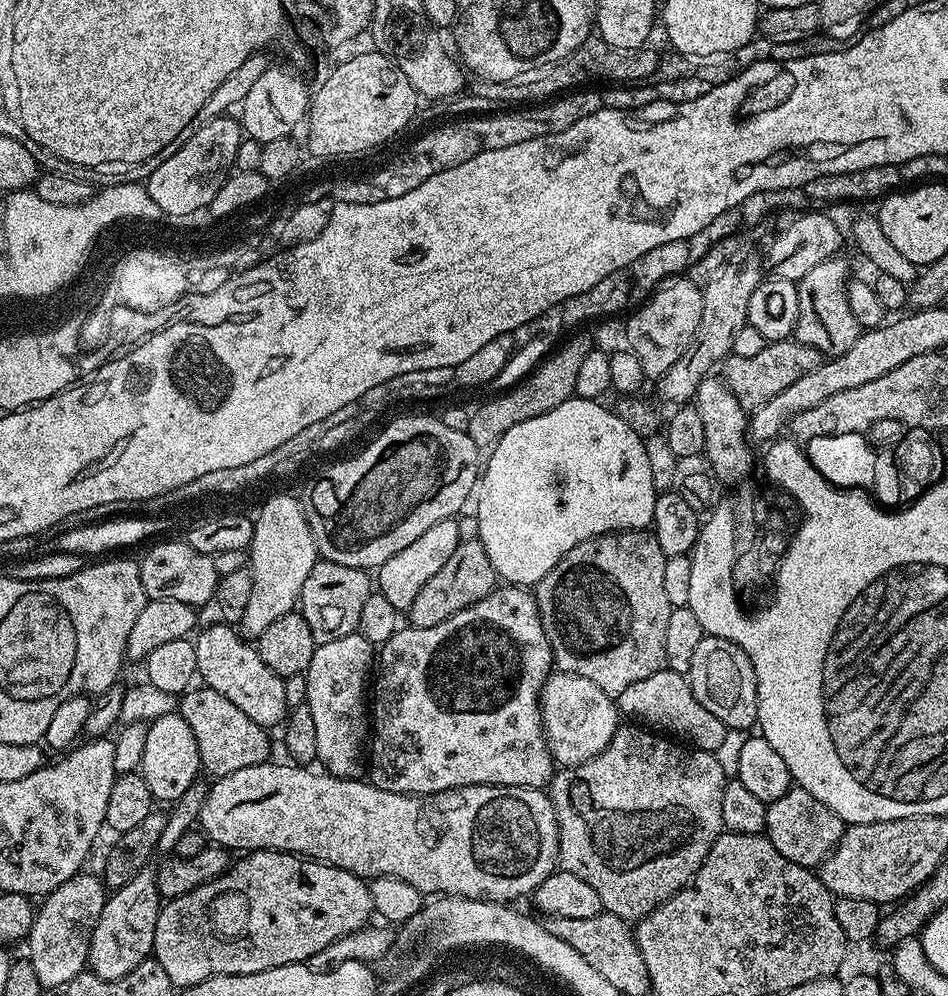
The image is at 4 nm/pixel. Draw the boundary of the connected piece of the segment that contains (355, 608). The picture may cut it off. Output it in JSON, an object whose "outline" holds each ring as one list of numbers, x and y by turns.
{"outline":[[320,558,314,570,310,570,306,586,302,586,298,611,306,618,306,626,310,626,310,634,314,634,317,644,334,642,334,638,346,638,359,629,362,605,373,591,373,577,365,569]]}

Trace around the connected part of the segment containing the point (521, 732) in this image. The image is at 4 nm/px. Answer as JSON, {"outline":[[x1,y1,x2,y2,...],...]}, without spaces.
{"outline":[[497,586,486,598,466,606,466,610,458,610,458,614,450,614,450,618,446,618,446,622,438,622,438,626,401,627,385,644,379,645,378,663,375,665,374,679,370,684,371,784,382,790,407,796,425,796,442,790,479,784,543,789,554,775,554,761,544,737,544,722,540,718,540,692,544,689,553,668,552,644,546,638,546,630,542,630,542,618,535,595,520,586]]}

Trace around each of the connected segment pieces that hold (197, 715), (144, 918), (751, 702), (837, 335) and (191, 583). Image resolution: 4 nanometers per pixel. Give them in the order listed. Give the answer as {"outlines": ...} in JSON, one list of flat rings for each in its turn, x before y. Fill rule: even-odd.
{"outlines":[[[192,686,188,688,178,700,178,711,182,718,190,725,190,731,194,734,194,742,198,742,198,754,200,755,200,767,205,773,209,772,209,777,215,778,234,774,234,770,246,770,246,766,258,766,269,759,268,751,271,750,272,744,268,741,269,729,263,724,254,722,230,698,218,694,218,690,207,686]],[[147,866,135,873,127,884,113,891,104,901,102,914,91,932,88,951,89,969,100,978,113,980,124,977,149,959,157,928,157,914,162,907,162,897,157,890,156,871]],[[705,635,702,642,694,649,694,659,690,662,690,670,686,673,688,684,694,690,694,698,718,718,725,728,729,730,748,730,748,727,757,723,756,715,758,714,758,686,756,685,756,675,754,666,750,666,750,658,733,640,718,638,717,636]],[[833,254,818,262,796,284,798,290,798,316,794,339,799,344,810,346,820,352,821,357,831,358,850,350,861,334,861,327,850,310,846,281,849,279,848,264]],[[187,539,164,540,156,544,144,557,139,557,142,590,149,600,173,600,193,606,211,605,216,595,220,575,214,570,211,556,202,554,190,546]]]}

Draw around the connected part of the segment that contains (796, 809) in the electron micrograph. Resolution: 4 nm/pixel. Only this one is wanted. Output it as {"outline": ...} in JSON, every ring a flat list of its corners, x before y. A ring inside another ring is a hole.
{"outline":[[793,786,786,794,782,794,782,798,768,805,764,832,768,841,774,846,774,850,782,854,782,858,790,858,790,862,801,864,803,868,815,869,836,849,845,827,844,821,838,818,838,814,834,814,834,810,830,810,830,806,822,806,822,802,818,802,818,798,814,798,814,794,810,794,805,788]]}

